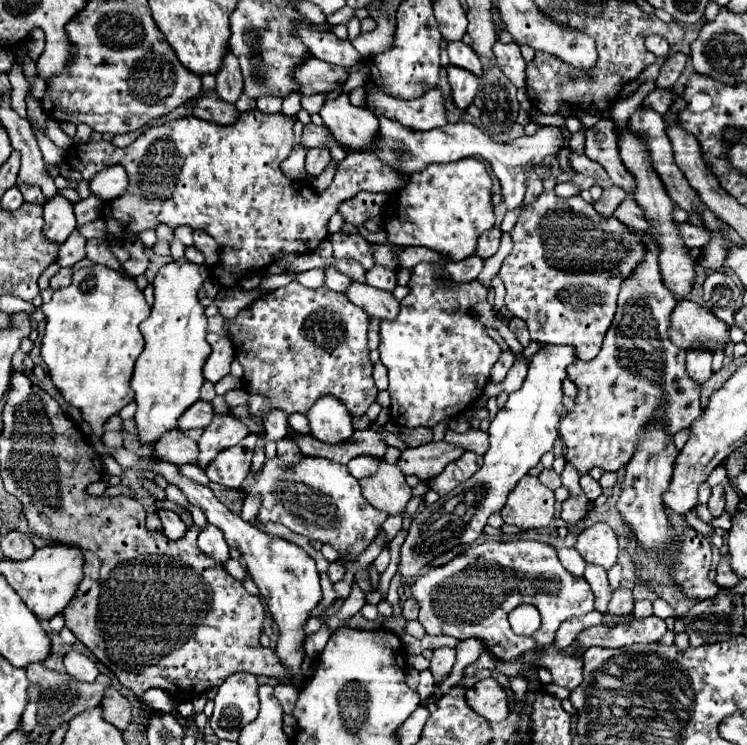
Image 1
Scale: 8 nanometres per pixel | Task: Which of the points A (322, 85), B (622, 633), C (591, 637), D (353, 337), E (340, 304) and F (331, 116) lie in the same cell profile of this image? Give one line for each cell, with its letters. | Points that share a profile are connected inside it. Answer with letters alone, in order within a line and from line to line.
A
B C
D E
F

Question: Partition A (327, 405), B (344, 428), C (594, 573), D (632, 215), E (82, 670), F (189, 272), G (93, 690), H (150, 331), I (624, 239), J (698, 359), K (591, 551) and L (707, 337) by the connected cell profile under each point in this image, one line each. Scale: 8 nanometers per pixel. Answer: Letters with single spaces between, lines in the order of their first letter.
A B
C
D
E
F H
G
I
J
K
L

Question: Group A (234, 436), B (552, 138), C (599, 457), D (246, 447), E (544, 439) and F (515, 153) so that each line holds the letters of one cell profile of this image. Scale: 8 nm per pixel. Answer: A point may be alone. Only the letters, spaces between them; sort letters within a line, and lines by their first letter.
A
B F
C
D
E

